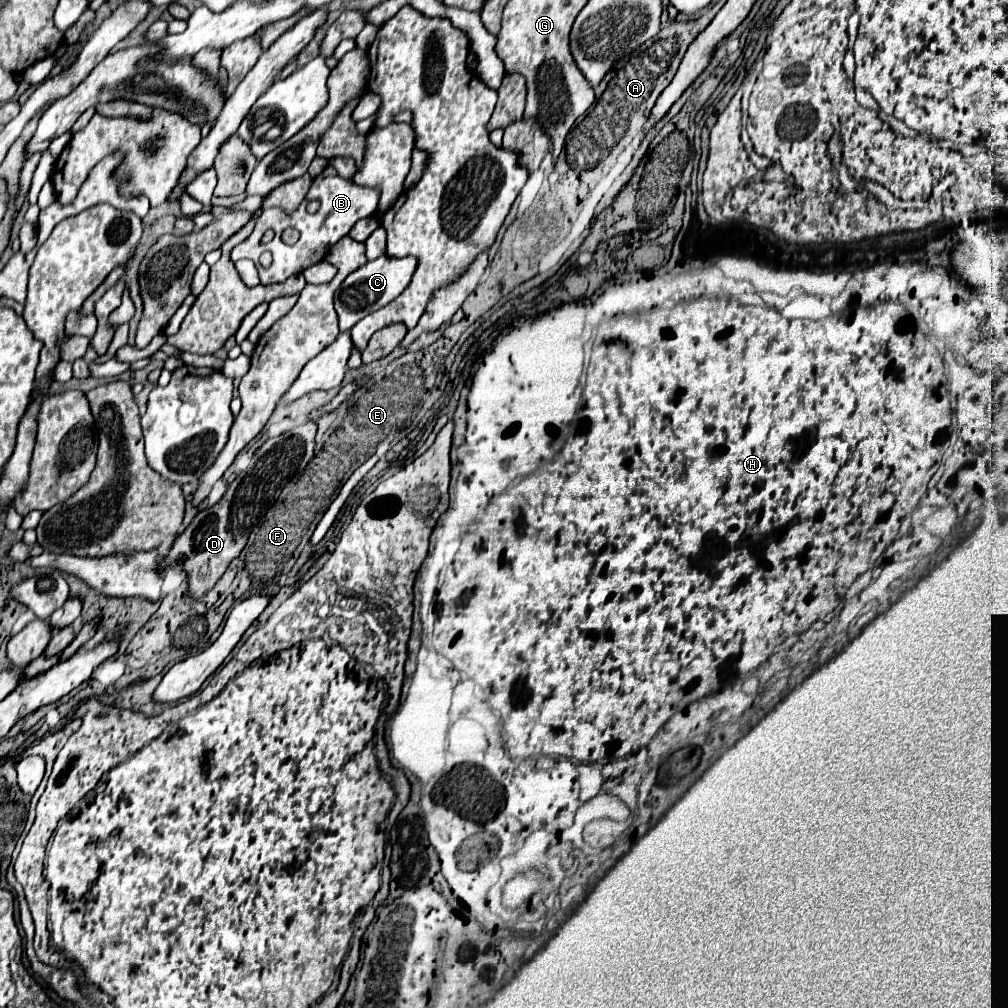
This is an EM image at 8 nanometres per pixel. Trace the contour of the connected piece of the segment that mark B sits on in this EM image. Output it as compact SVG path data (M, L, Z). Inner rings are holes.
M325 167L325 171L321 175L317 175L311 183L311 189L307 193L307 199L293 211L293 213L285 213L283 209L279 207L273 207L273 209L263 209L263 213L259 215L257 223L255 223L255 229L253 233L249 235L247 243L239 243L233 248L230 254L230 258L233 263L240 259L251 259L259 271L259 277L261 277L261 285L269 285L269 283L283 283L287 277L295 275L295 273L303 273L307 267L319 263L331 245L335 245L341 237L345 237L349 233L349 229L363 217L371 217L375 211L377 211L377 203L379 203L379 191L371 189L371 187L361 187L361 185L355 185L353 181L347 181L343 177L337 175L337 171L333 167ZM309 199L317 199L321 203L319 211L315 215L309 215L305 211L305 205ZM287 227L295 227L301 237L295 245L285 245L281 241L281 233L283 229ZM267 229L273 229L275 231L275 237L273 241L261 245L261 237ZM263 251L271 251L273 255L273 263L269 269L263 269L259 265L259 255Z

